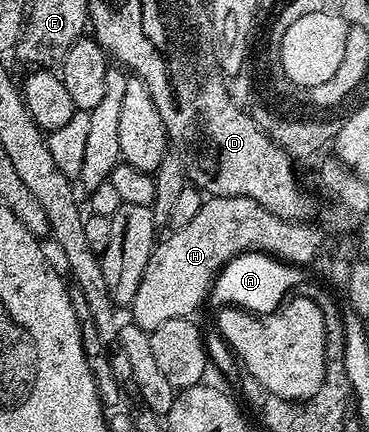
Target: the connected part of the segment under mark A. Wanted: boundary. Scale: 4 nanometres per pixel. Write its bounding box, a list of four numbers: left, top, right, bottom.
[209,252,304,315]

